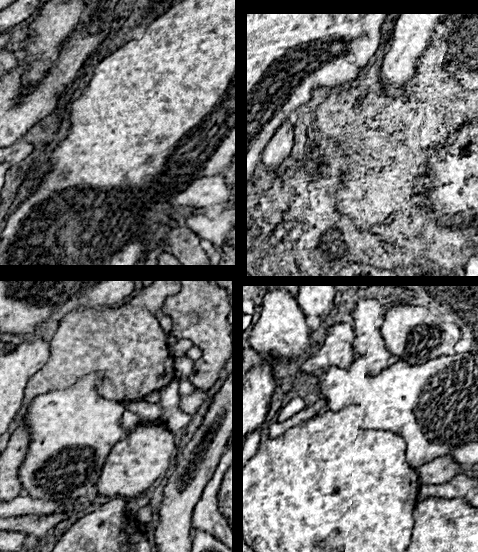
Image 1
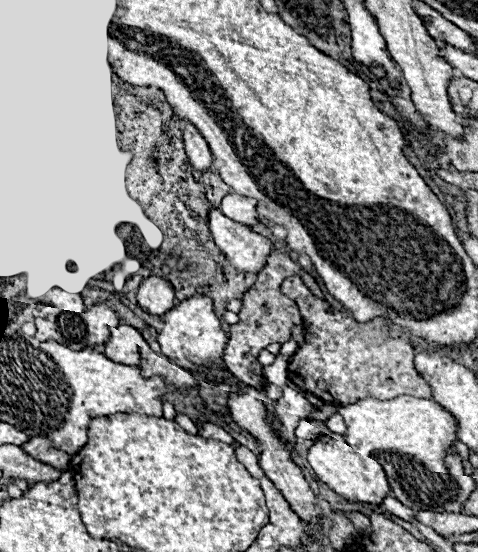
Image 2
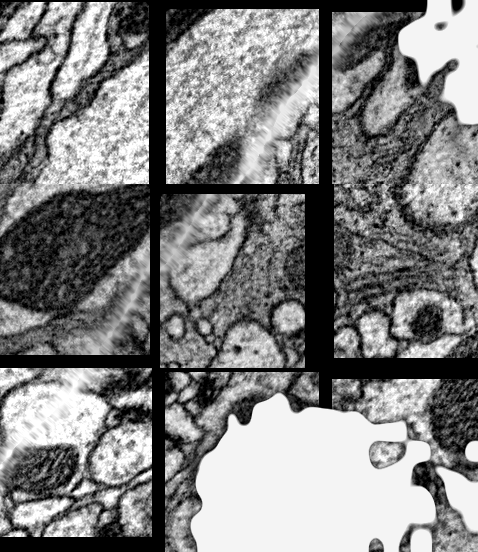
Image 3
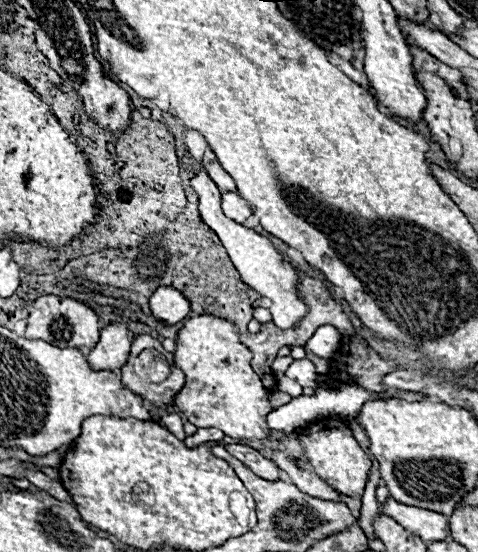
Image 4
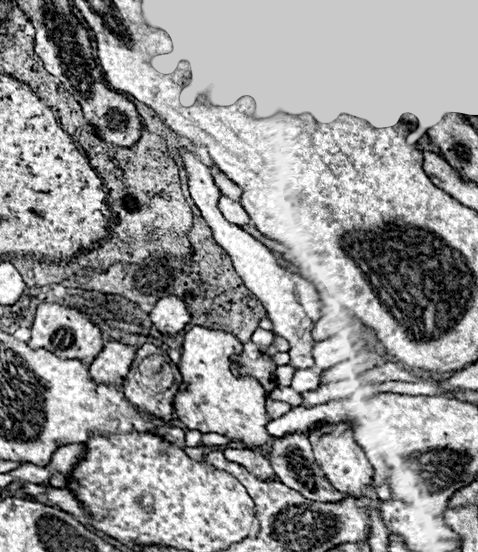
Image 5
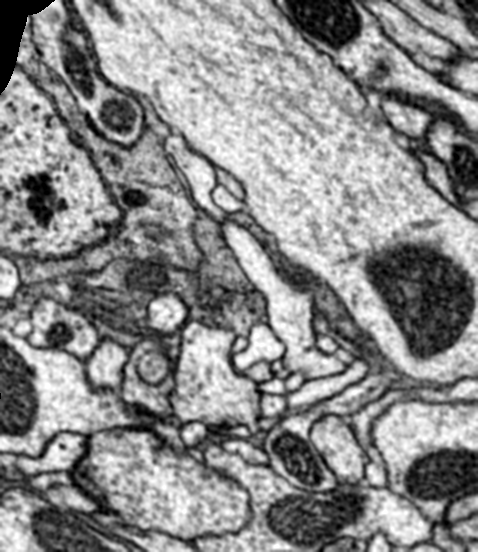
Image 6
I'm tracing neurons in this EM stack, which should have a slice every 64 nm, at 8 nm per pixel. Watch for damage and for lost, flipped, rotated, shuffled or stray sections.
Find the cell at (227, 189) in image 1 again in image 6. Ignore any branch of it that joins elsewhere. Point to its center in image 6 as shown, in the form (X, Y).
(227, 203)

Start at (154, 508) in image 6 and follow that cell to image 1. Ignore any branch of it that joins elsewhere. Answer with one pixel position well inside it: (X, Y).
(337, 480)

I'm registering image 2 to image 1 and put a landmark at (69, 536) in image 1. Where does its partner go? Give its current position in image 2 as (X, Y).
(417, 547)

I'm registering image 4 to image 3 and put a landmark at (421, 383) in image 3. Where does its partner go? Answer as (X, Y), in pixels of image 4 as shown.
(63, 367)

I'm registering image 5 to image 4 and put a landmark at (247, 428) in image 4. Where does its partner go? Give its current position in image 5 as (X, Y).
(250, 435)

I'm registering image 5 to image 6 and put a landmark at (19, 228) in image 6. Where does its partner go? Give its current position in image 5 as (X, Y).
(22, 235)

